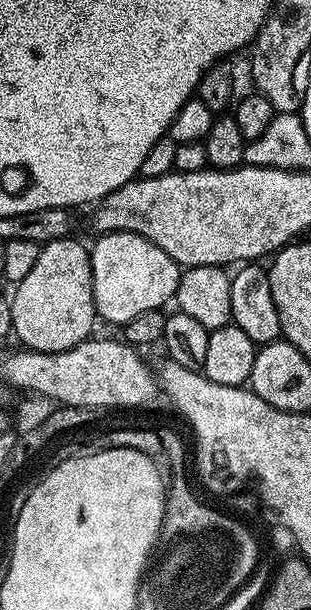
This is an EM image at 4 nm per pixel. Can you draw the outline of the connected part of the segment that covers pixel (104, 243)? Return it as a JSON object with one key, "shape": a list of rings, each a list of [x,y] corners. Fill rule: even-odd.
{"shape":[[[109,231],[98,236],[99,240],[96,241],[95,247],[90,248],[91,267],[92,267],[92,293],[95,298],[95,314],[100,320],[103,319],[107,323],[116,323],[116,325],[122,325],[133,321],[133,317],[137,317],[137,313],[149,313],[150,311],[157,311],[166,308],[166,303],[170,304],[175,298],[175,290],[179,284],[179,277],[181,274],[180,264],[175,263],[169,257],[169,253],[157,246],[153,241],[149,241],[145,237],[141,237],[137,233],[129,233],[128,231]]]}

